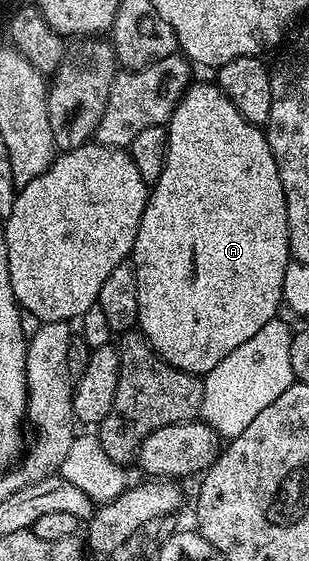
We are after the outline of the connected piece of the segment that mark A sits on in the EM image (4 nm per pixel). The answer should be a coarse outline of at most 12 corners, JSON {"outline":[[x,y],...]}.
{"outline":[[170,115],[132,263],[147,342],[205,374],[283,307],[266,133]]}

